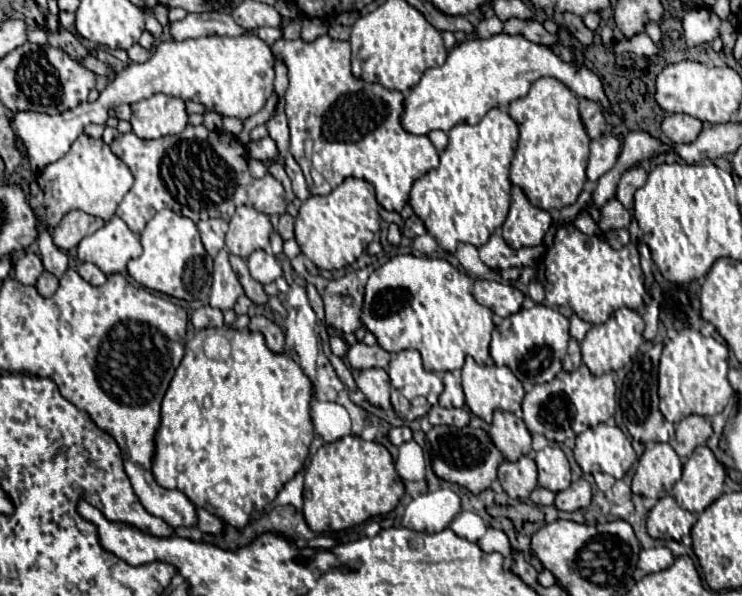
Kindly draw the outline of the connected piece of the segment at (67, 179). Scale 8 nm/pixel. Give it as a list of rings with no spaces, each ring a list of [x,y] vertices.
[[[82,133],[72,143],[70,151],[62,159],[50,163],[30,185],[30,205],[50,227],[60,223],[60,219],[72,209],[80,209],[88,215],[108,221],[112,219],[122,197],[130,191],[132,181],[130,169],[110,151],[102,139],[92,139]]]

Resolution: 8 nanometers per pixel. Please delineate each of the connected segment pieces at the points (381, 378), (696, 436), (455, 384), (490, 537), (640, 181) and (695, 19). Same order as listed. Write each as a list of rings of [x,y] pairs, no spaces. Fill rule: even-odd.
[[[364,369],[356,379],[358,389],[366,395],[366,401],[380,409],[392,409],[390,405],[390,379],[384,369]]]
[[[690,415],[678,423],[672,447],[680,459],[686,459],[692,455],[692,451],[696,447],[706,445],[710,435],[712,435],[710,421],[706,417],[700,417],[700,415]]]
[[[450,371],[444,373],[444,391],[440,395],[438,405],[452,409],[452,407],[464,407],[464,393],[462,393],[462,383],[460,383],[460,373],[458,371]]]
[[[488,529],[486,535],[478,541],[478,547],[484,551],[484,553],[494,553],[498,551],[502,557],[504,557],[504,569],[510,571],[512,567],[512,553],[510,553],[510,541],[506,537],[504,531],[500,529]]]
[[[638,163],[638,165],[632,165],[630,169],[624,171],[624,175],[620,177],[620,183],[618,183],[618,191],[616,191],[616,197],[620,199],[620,203],[626,207],[626,209],[632,209],[632,203],[634,203],[634,191],[638,187],[642,187],[646,183],[646,169]]]
[[[694,7],[694,9],[688,9],[686,15],[682,17],[682,27],[684,27],[686,45],[698,47],[718,37],[720,19],[714,11],[706,7]]]

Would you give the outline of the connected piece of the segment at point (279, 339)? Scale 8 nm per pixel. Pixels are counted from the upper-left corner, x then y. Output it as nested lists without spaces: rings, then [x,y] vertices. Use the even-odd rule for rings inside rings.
[[[252,317],[248,329],[262,333],[270,351],[284,353],[284,331],[274,321],[270,321],[266,317]]]

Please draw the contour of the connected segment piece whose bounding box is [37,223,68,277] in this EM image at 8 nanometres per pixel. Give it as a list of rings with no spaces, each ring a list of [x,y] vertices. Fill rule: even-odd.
[[[42,223],[38,225],[38,231],[40,231],[40,235],[38,235],[37,243],[38,247],[40,247],[40,253],[42,253],[44,269],[50,271],[50,273],[56,275],[56,277],[62,277],[64,271],[68,269],[68,257],[66,257],[66,253],[60,251],[60,249],[52,243],[50,233],[48,233],[48,229],[46,229]]]

